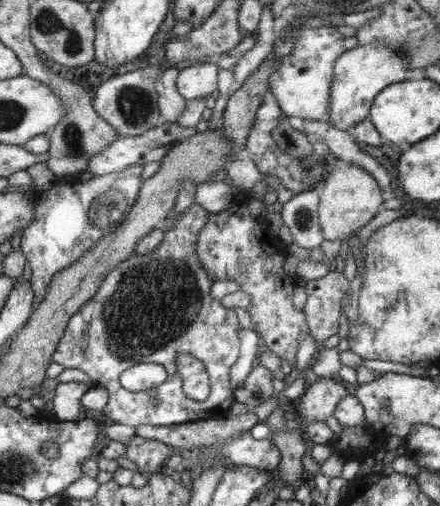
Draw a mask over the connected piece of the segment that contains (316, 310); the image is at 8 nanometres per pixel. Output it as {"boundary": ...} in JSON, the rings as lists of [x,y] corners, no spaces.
{"boundary":[[[332,267],[327,275],[309,280],[305,287],[307,302],[303,313],[307,315],[310,333],[318,349],[323,347],[326,339],[335,335],[335,311],[339,311],[347,282],[343,272]]]}

